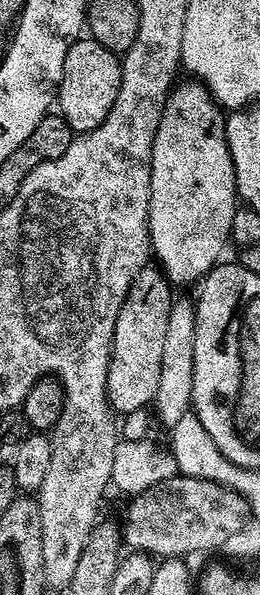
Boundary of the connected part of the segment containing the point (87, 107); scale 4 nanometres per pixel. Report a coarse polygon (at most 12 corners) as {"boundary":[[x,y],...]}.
{"boundary":[[79,37],[56,107],[75,133],[96,129],[120,93],[119,56]]}

